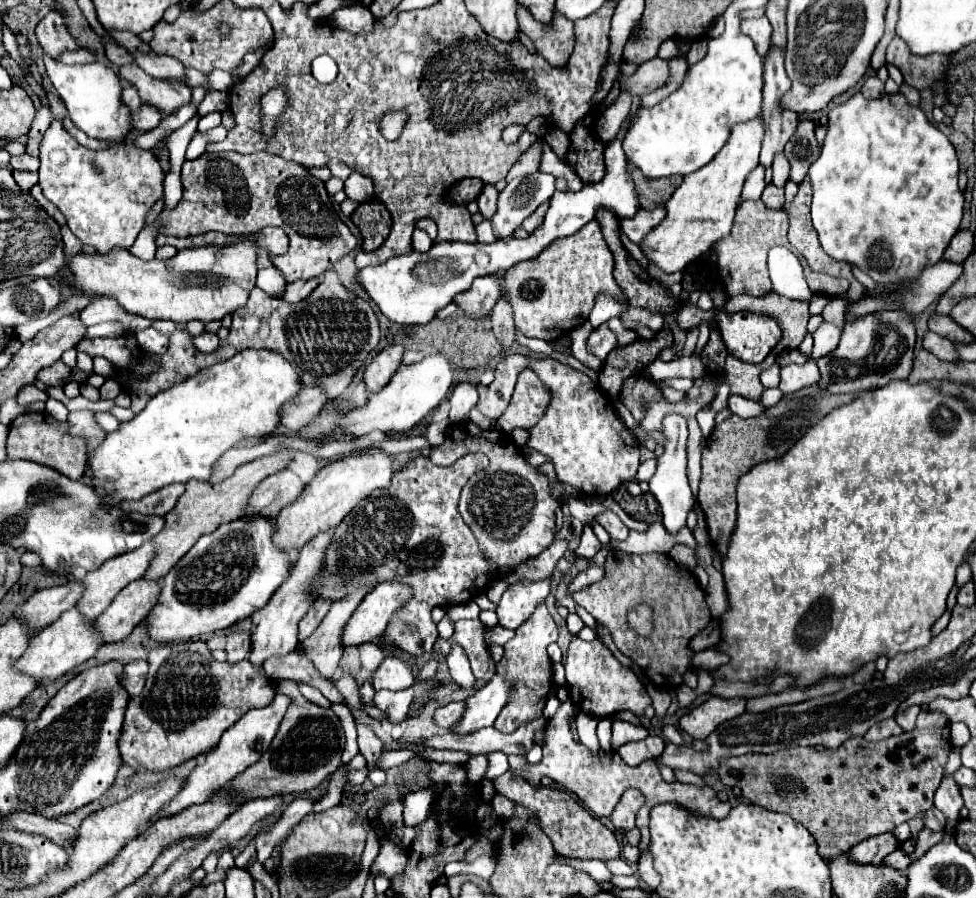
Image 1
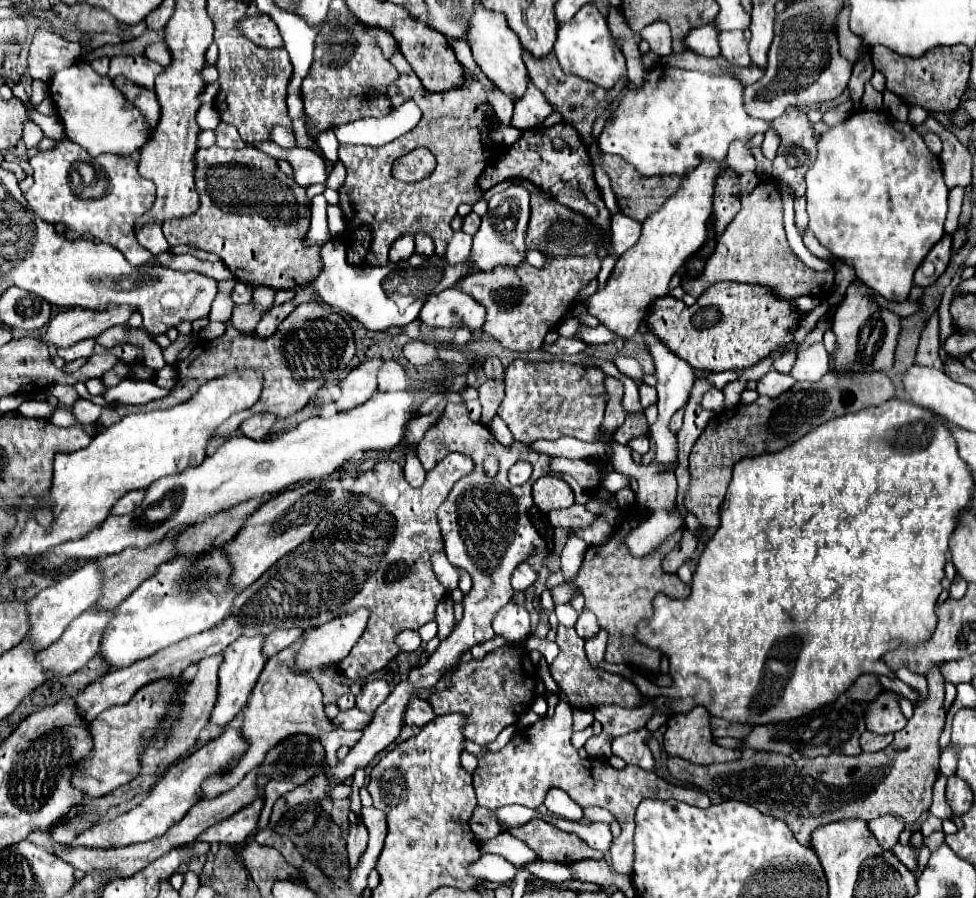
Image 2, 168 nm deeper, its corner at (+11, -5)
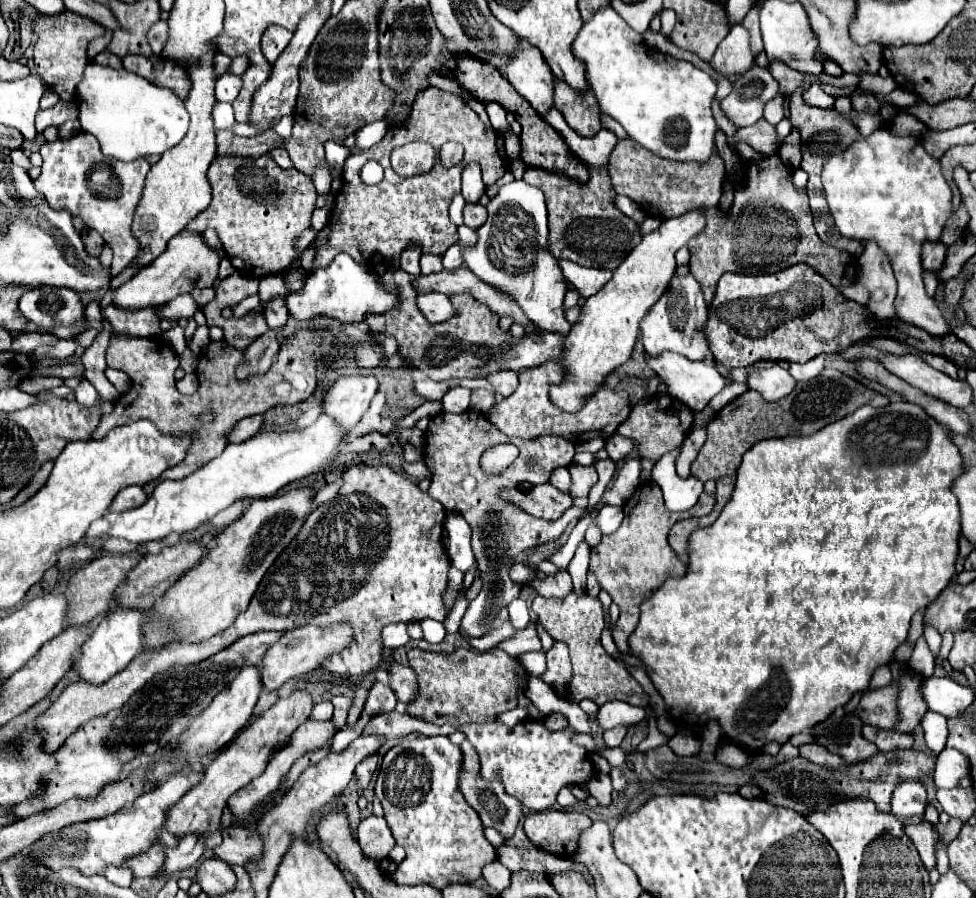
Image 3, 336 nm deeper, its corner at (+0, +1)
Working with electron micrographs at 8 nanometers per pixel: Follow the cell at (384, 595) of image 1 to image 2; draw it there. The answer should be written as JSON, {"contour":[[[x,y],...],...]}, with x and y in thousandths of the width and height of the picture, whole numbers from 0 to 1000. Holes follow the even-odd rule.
{"contour":[[[370,676],[315,703],[313,716],[304,729],[304,743],[308,743],[308,747],[321,747],[339,738],[347,738],[368,714],[376,692],[378,680],[376,676]]]}

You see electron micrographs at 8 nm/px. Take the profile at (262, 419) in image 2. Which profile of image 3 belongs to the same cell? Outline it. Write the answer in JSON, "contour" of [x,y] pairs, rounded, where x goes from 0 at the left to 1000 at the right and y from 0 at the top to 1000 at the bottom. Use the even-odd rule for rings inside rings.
{"contour":[[[258,462],[258,464],[250,464],[248,469],[244,469],[244,473],[240,473],[240,478],[236,480],[234,493],[244,493],[244,491],[252,491],[256,489],[268,473],[268,462]]]}

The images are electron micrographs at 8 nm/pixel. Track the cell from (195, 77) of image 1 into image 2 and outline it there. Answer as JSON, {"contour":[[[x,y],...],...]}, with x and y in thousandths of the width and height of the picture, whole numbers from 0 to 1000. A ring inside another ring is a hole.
{"contour":[[[157,48],[157,50],[153,50],[149,55],[149,59],[153,63],[157,63],[157,68],[163,70],[163,72],[167,72],[167,75],[173,75],[175,72],[175,57],[171,55],[169,48]]]}

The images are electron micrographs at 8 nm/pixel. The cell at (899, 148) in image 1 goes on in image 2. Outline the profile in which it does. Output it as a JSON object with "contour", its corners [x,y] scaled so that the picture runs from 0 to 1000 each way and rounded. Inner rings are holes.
{"contour":[[[903,121],[903,124],[876,124],[874,128],[870,128],[868,133],[864,133],[862,137],[853,139],[847,148],[837,153],[837,177],[833,182],[833,186],[825,193],[825,202],[827,202],[827,239],[829,239],[829,255],[833,257],[833,262],[837,264],[837,268],[841,273],[845,273],[853,284],[858,284],[858,288],[862,288],[864,293],[868,293],[874,302],[876,308],[882,311],[888,320],[892,320],[894,324],[899,324],[901,329],[905,329],[911,335],[927,335],[931,331],[931,324],[935,320],[935,304],[940,302],[940,297],[944,295],[944,291],[948,288],[948,284],[954,280],[954,275],[968,262],[968,239],[970,239],[970,217],[972,210],[966,202],[966,190],[964,190],[964,182],[962,177],[950,166],[950,161],[946,159],[946,153],[938,146],[938,141],[931,135],[921,135],[915,128],[911,128],[911,124]]]}

